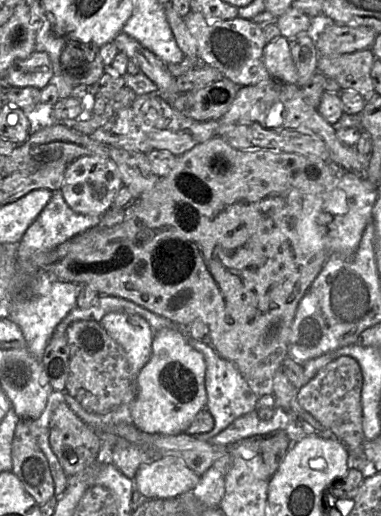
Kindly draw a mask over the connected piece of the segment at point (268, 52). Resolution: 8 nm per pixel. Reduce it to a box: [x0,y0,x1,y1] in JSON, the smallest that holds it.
[263,36,297,84]

